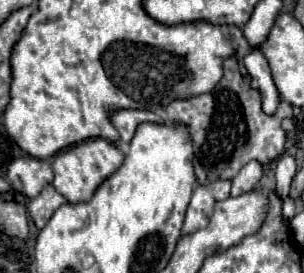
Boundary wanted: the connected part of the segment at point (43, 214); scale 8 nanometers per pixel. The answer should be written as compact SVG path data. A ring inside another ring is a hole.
M46 186L36 198L28 202L28 212L36 224L36 228L44 228L44 224L50 220L50 216L66 202L62 194L54 190L54 186Z

